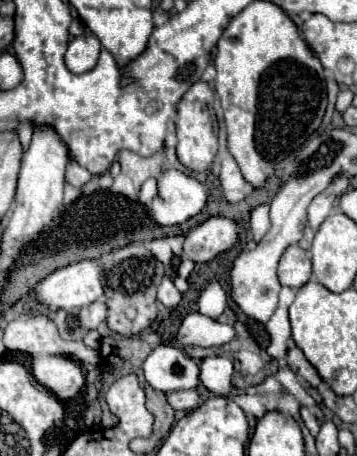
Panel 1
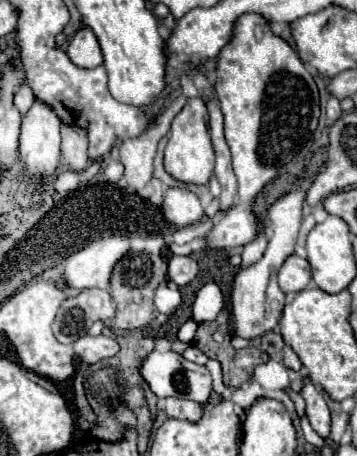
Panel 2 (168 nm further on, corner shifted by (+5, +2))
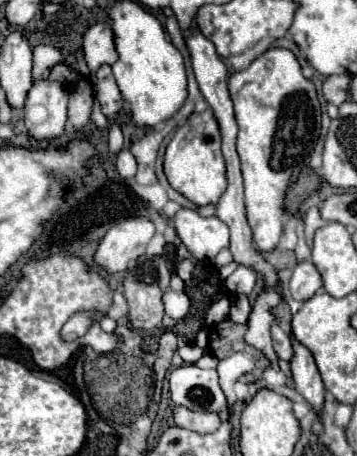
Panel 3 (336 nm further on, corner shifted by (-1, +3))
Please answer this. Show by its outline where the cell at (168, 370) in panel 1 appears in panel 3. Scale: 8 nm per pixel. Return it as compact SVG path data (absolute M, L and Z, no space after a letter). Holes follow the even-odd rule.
M182 365L170 373L168 385L174 405L184 405L192 411L214 411L214 413L226 409L226 397L218 385L216 369Z

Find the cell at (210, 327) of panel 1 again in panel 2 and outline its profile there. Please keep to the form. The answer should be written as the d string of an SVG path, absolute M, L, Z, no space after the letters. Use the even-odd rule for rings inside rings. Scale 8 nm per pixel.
M188 320L188 322L186 322L186 324L182 324L182 328L178 330L178 340L180 340L180 342L186 342L186 344L190 344L190 342L194 340L196 328L198 328L198 324L196 324L194 320Z

